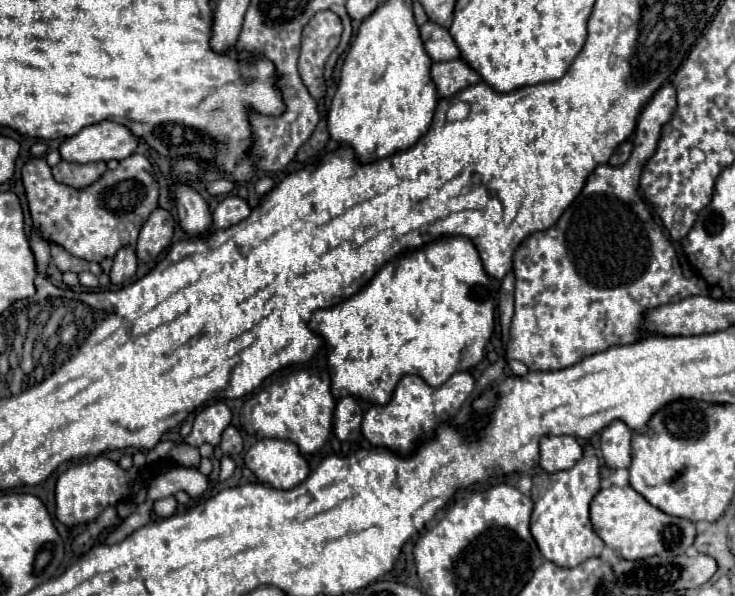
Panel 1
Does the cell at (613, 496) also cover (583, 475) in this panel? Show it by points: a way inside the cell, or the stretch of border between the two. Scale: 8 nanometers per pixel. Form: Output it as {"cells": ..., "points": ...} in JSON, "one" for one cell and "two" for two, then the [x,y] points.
{"cells":"two","points":[[605,466],[601,469],[601,491],[594,497],[594,499],[592,499],[589,512],[594,531],[600,536],[600,539],[604,541],[606,550]]}

